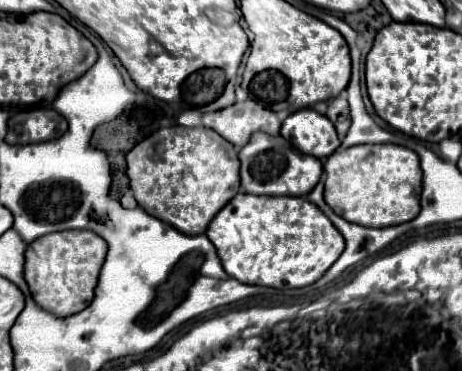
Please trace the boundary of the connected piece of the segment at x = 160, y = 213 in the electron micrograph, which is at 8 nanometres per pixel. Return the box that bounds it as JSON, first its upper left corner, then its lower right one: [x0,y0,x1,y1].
[127,125,239,235]

